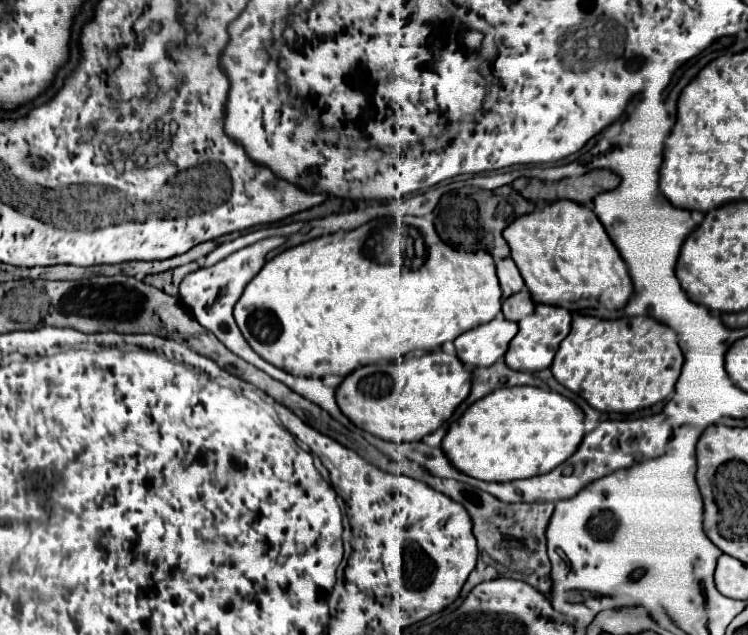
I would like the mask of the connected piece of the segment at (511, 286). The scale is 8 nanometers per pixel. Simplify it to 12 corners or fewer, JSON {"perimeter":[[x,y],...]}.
{"perimeter":[[511,257],[497,261],[503,297],[525,289]]}

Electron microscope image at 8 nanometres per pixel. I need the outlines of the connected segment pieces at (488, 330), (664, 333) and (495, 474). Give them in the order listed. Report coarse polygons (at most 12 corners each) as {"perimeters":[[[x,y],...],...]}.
{"perimeters":[[[503,315],[453,343],[467,367],[491,367],[505,355],[517,323]],[[577,315],[551,373],[597,411],[667,399],[683,353],[651,317]],[[539,387],[475,401],[441,441],[483,481],[553,471],[583,411]]]}

